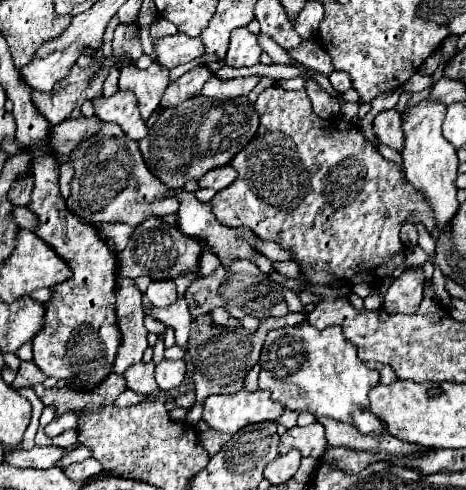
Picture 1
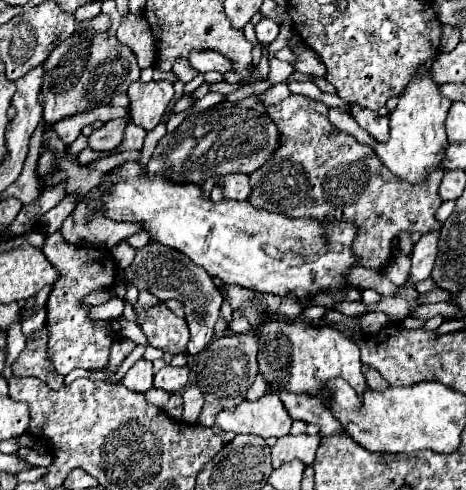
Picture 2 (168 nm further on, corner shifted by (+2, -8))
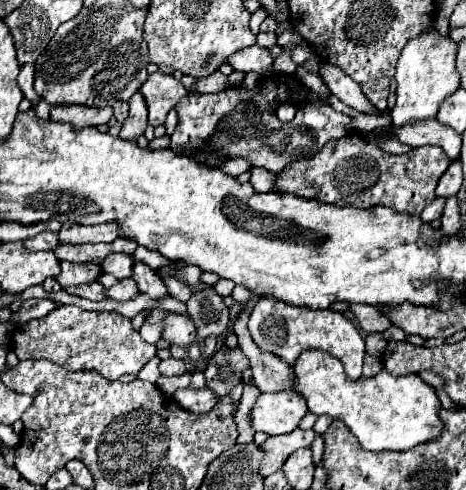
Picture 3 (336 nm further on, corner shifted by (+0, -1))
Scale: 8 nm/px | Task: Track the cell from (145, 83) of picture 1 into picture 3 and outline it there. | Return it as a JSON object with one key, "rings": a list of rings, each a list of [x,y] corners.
{"rings":[[[153,73],[147,77],[147,81],[141,85],[139,93],[143,95],[147,109],[149,109],[149,125],[157,127],[165,123],[165,117],[171,107],[179,103],[181,97],[187,95],[185,87],[173,77],[163,73]]]}

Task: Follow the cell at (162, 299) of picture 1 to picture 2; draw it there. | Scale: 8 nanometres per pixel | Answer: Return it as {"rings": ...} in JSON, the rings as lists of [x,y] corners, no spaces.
{"rings":[[[139,292],[133,306],[137,314],[137,324],[145,332],[149,346],[169,352],[173,356],[183,354],[189,342],[189,328],[185,318],[175,316],[165,302],[157,300],[149,292]]]}

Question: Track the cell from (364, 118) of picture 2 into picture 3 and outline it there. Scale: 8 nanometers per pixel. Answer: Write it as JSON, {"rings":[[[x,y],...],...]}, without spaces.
{"rings":[[[321,65],[321,79],[325,81],[327,89],[345,105],[353,107],[359,113],[367,115],[389,115],[389,111],[379,111],[371,105],[371,101],[363,95],[363,87],[357,85],[351,77],[347,77],[341,69],[333,69],[333,65]]]}

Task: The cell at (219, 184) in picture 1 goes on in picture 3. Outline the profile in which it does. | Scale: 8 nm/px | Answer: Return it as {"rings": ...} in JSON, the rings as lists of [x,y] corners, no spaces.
{"rings":[[[251,167],[251,169],[249,169],[249,175],[251,175],[249,183],[251,183],[253,189],[257,189],[259,193],[267,193],[267,191],[273,189],[275,177],[273,177],[271,171],[267,171],[267,169],[263,169],[263,167]]]}

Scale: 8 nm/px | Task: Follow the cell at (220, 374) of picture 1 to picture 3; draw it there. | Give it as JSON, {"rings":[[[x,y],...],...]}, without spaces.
{"rings":[[[223,345],[207,363],[205,379],[207,387],[217,395],[221,401],[231,393],[237,383],[243,383],[243,371],[249,367],[249,359],[241,351],[241,347],[227,347]]]}

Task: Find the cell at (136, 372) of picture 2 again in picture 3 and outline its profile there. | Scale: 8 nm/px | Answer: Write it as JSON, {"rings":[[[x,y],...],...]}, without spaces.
{"rings":[[[57,305],[45,317],[17,325],[13,331],[13,351],[19,359],[47,359],[67,371],[89,369],[107,381],[115,381],[123,373],[137,375],[157,353],[155,345],[147,345],[139,331],[131,327],[131,319],[105,311],[85,311],[75,305]]]}

